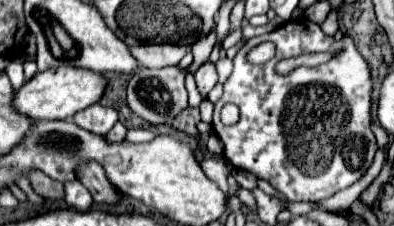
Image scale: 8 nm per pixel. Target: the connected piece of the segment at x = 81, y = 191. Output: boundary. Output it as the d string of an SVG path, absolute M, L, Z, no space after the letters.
M72 182L72 184L64 184L66 188L66 202L68 206L76 208L76 210L90 210L92 206L92 196L90 192L80 184L80 182Z

